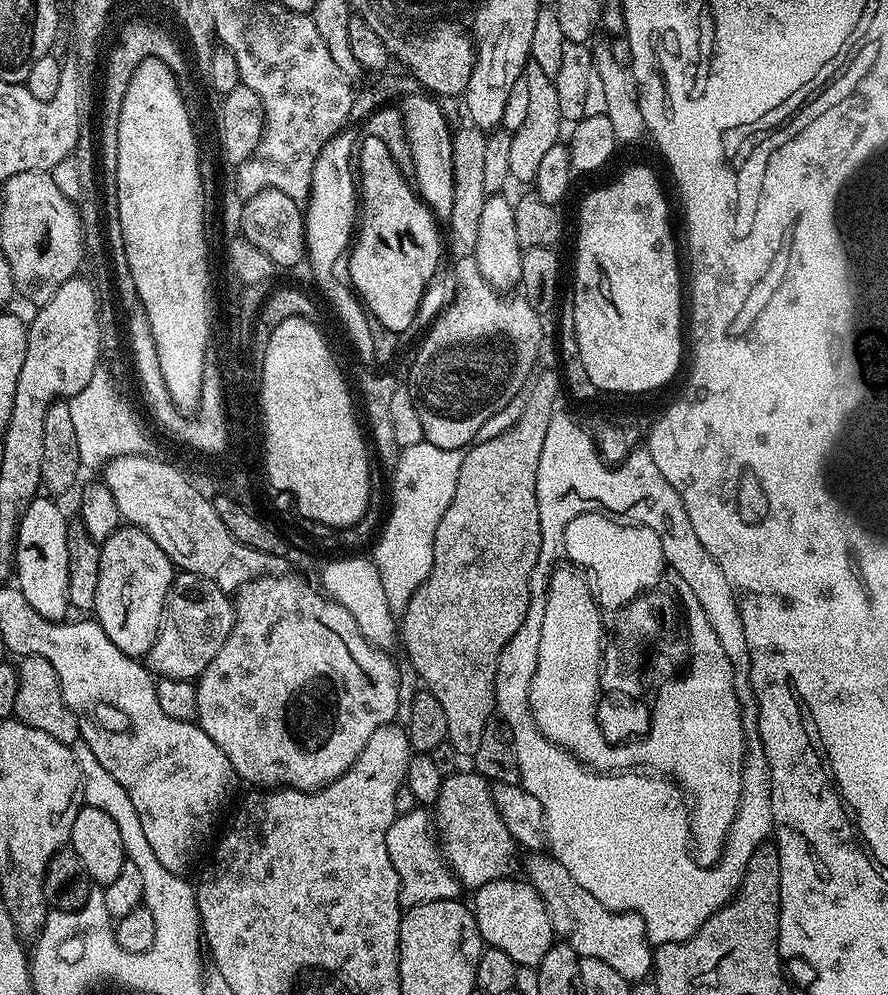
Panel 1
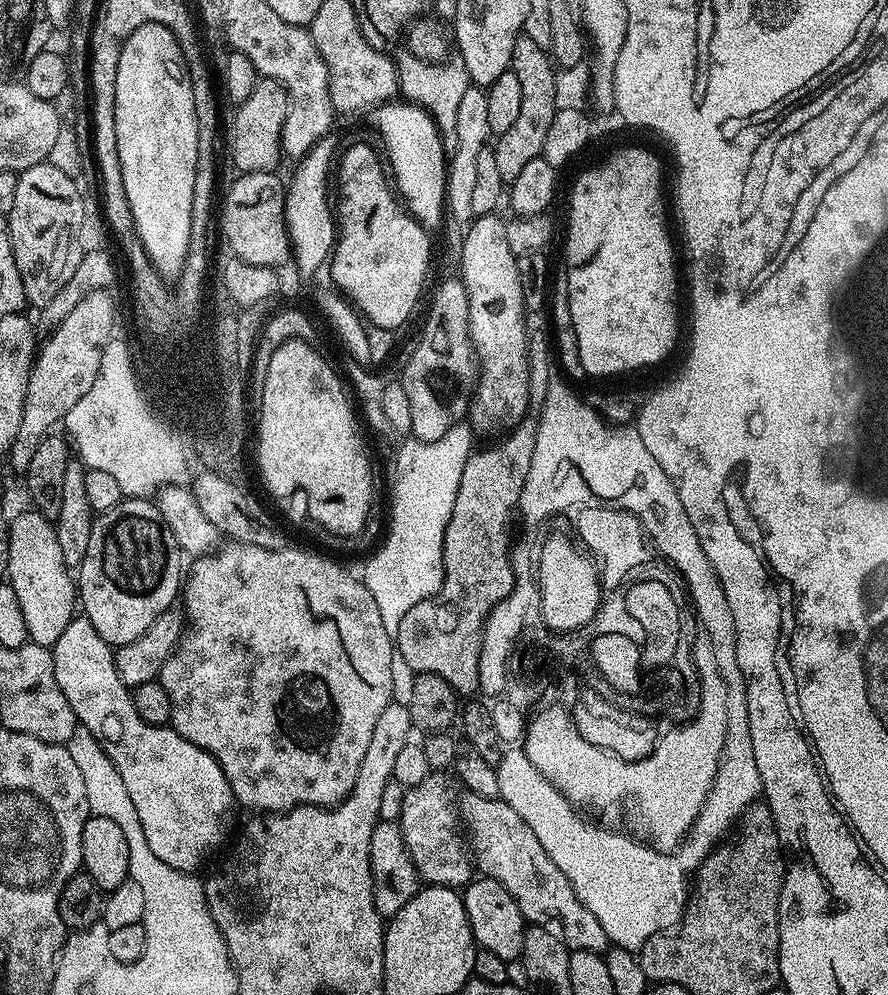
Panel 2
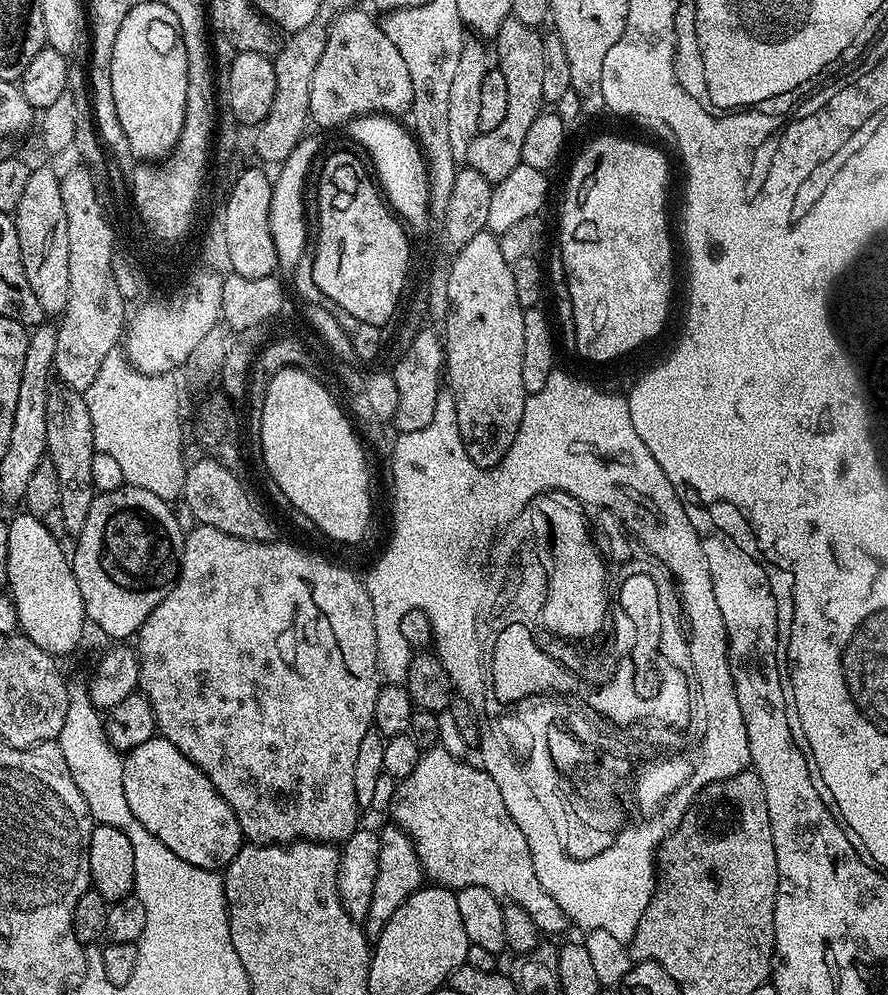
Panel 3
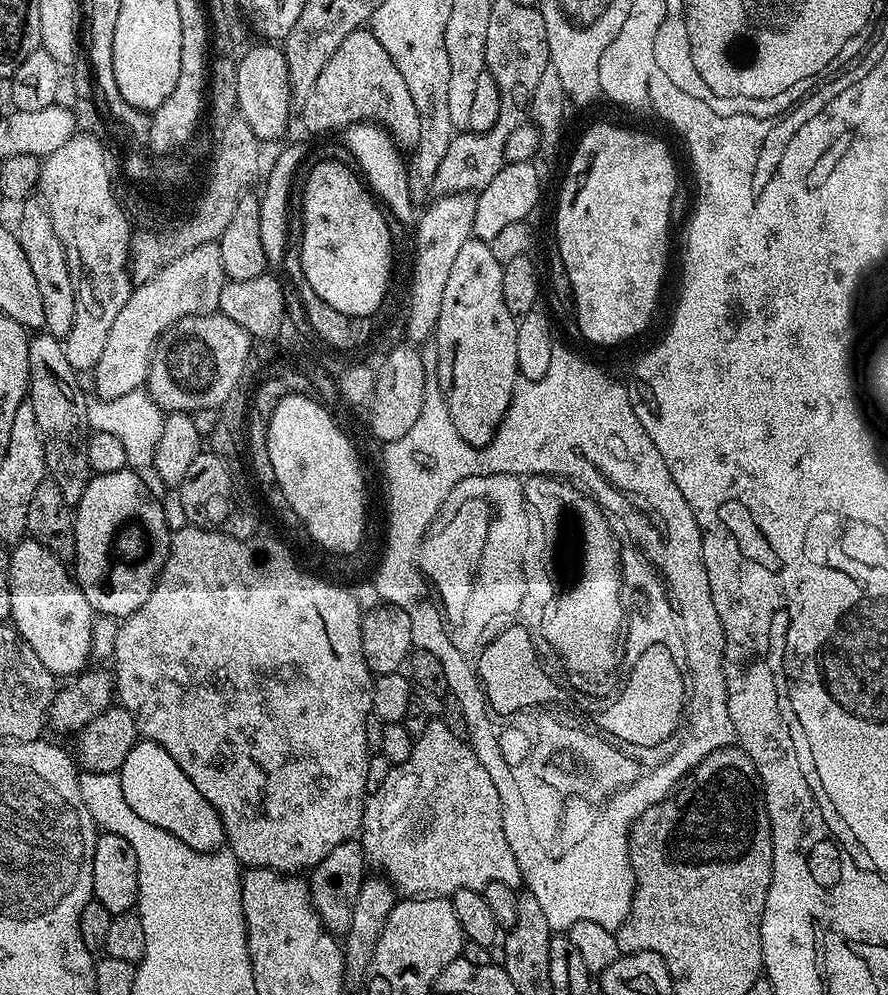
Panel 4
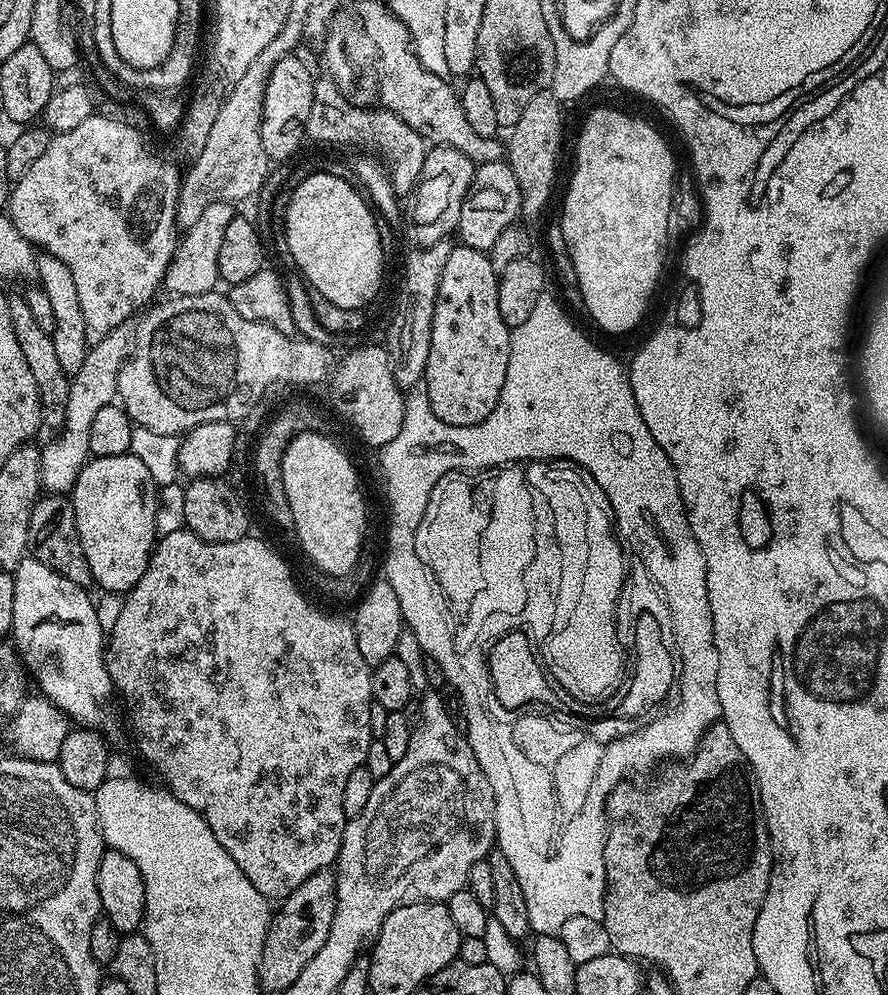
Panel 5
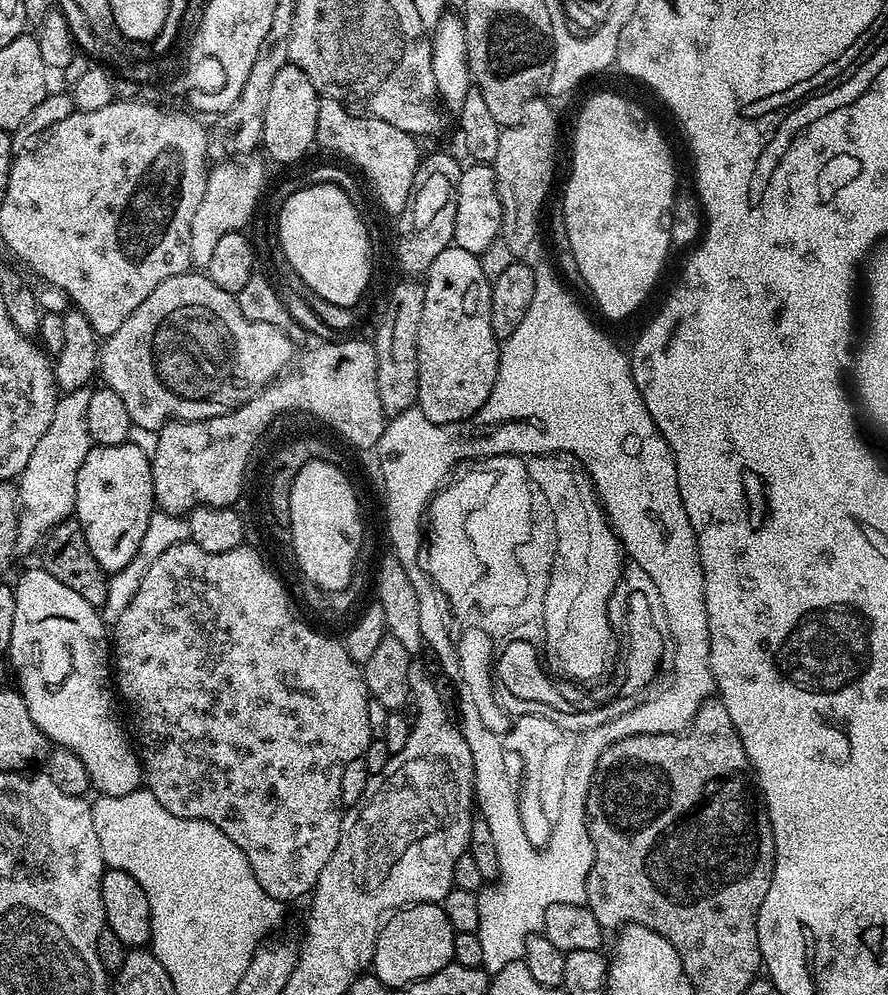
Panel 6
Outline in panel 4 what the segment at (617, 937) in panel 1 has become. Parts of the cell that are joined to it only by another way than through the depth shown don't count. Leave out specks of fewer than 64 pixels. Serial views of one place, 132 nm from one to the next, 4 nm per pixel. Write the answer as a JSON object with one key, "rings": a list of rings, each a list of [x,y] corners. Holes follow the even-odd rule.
{"rings":[[[429,719],[428,728],[423,734],[415,737],[410,758],[406,762],[389,767],[386,782],[378,786],[378,790],[371,793],[364,801],[364,822],[358,833],[358,843],[364,850],[364,858],[369,869],[383,874],[392,883],[397,893],[408,898],[423,898],[425,896],[451,897],[452,893],[463,888],[483,890],[490,882],[506,882],[516,886],[521,883],[520,867],[514,858],[514,850],[510,850],[510,840],[506,838],[504,819],[502,818],[502,806],[498,798],[498,790],[494,786],[490,774],[486,774],[486,766],[478,762],[474,750],[468,745],[467,739],[454,734],[444,725],[443,719]]]}

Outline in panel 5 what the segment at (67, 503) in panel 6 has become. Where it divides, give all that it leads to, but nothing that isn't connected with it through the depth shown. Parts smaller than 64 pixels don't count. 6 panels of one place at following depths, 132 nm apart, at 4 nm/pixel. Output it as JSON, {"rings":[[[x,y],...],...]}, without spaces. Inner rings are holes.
{"rings":[[[119,324],[102,342],[91,345],[86,354],[86,362],[70,378],[66,400],[64,426],[51,437],[52,441],[40,451],[40,482],[48,494],[71,493],[80,469],[90,459],[90,426],[94,423],[98,410],[117,399],[119,371],[133,349],[133,329],[128,324]]]}

